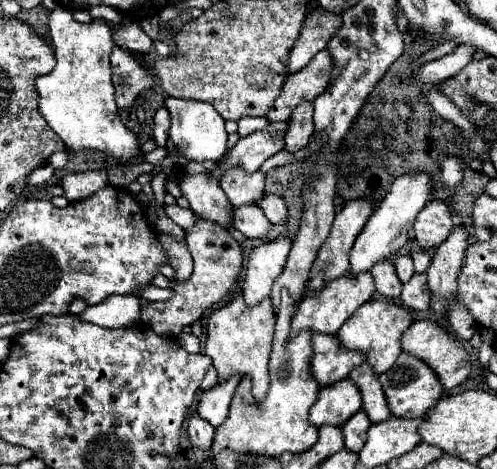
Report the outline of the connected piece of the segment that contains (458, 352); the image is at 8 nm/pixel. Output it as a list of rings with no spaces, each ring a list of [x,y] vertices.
[[[418,320],[414,322],[402,336],[402,350],[410,352],[414,356],[420,356],[440,378],[444,390],[450,390],[458,384],[462,384],[470,376],[470,356],[458,342],[454,334],[450,334],[446,328],[442,328],[438,322],[432,320]]]

